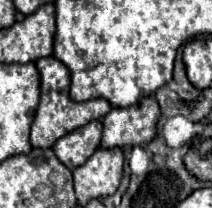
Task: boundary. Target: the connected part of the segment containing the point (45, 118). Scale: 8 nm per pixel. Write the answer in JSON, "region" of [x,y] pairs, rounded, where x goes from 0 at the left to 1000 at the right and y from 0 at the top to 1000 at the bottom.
{"region":[[[255,269],[189,279],[170,298],[170,327],[198,375],[198,404],[189,404],[198,442],[189,442],[189,500],[170,529],[170,567],[151,596],[151,644],[142,644],[142,683],[160,712],[236,712],[302,644],[321,644],[434,577],[462,577],[462,567],[481,577],[519,538],[528,510],[491,471],[443,471],[443,481],[406,481],[406,490],[349,490],[330,471],[330,346],[274,279],[255,279]]]}

